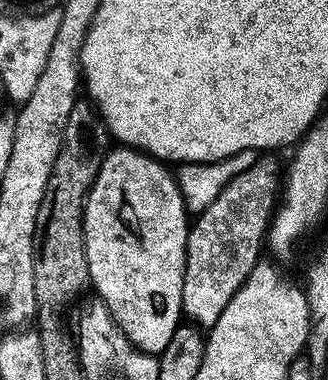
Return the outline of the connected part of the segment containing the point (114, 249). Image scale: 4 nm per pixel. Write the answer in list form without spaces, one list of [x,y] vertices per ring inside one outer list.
[[[118,147],[107,153],[100,175],[88,195],[84,215],[90,284],[95,290],[98,288],[101,304],[114,316],[123,335],[142,353],[161,355],[183,324],[182,304],[191,228],[192,214],[186,207],[175,170],[169,164],[137,149]]]

